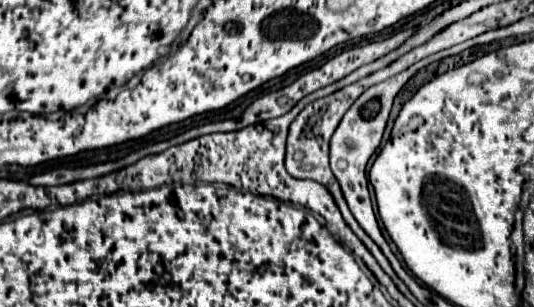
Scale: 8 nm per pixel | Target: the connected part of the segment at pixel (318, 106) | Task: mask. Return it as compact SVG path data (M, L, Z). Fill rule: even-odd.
M400 56L398 60L390 62L384 70L374 72L374 74L370 74L370 76L364 76L364 78L360 78L358 82L354 82L354 84L350 84L350 86L344 86L342 90L338 90L338 92L334 92L334 94L330 94L330 96L324 96L324 98L314 100L314 102L308 104L308 106L294 118L294 122L290 124L288 142L286 142L286 170L288 170L288 174L292 174L294 178L310 178L310 180L316 180L316 182L320 182L322 186L328 188L328 192L334 196L334 200L336 200L336 204L338 204L338 208L340 208L346 224L348 224L348 226L352 228L352 232L364 242L364 246L372 252L372 256L378 260L378 264L382 266L382 270L396 282L398 288L402 288L404 284L402 284L400 278L394 274L390 262L382 256L380 248L378 248L378 246L372 242L372 238L360 228L360 224L356 222L356 218L350 214L350 210L348 210L348 206L346 206L346 200L344 200L344 196L342 196L342 192L340 192L340 186L338 186L338 182L336 182L336 178L334 178L334 174L332 174L332 170L330 170L330 164L328 164L328 144L330 144L330 136L334 134L334 130L336 130L336 126L340 124L342 116L346 114L346 110L354 104L354 100L356 100L364 90L368 90L370 86L374 86L374 84L378 84L378 82L382 82L382 80L386 80L386 78L390 78L390 76L402 72L402 70L406 70L406 68L408 68L408 60L404 60L404 56ZM298 150L304 152L304 158L302 158L302 160L294 160L294 154L296 154Z

